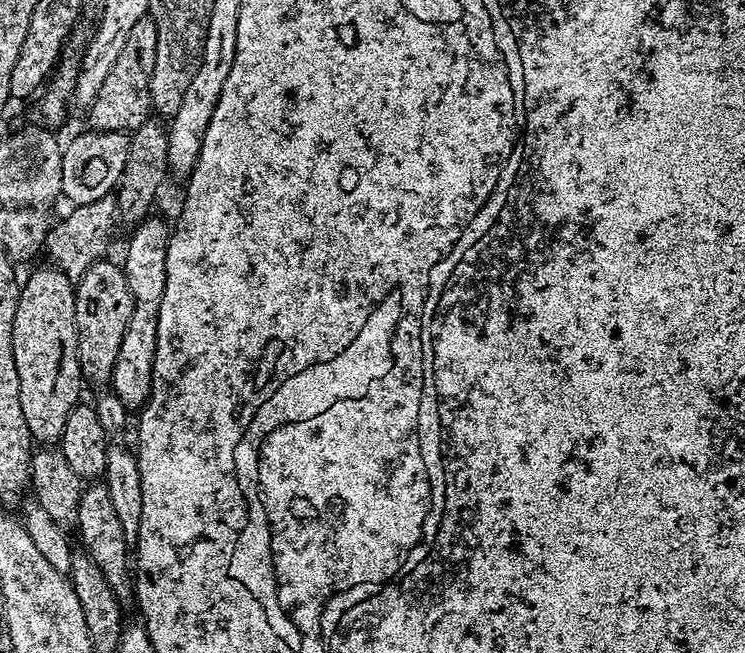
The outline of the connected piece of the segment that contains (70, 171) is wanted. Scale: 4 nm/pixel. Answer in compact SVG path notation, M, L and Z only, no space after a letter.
M85 130L81 136L73 138L62 148L62 186L63 199L75 206L86 202L98 202L98 198L109 195L119 185L120 175L126 166L129 133L98 132Z

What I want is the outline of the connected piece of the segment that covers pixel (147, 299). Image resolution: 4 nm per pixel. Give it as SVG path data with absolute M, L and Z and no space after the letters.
M145 218L131 229L132 237L128 240L128 249L124 252L122 267L126 274L126 282L132 295L132 313L126 326L126 334L122 334L122 346L118 346L118 358L114 362L114 370L110 381L110 391L126 406L129 413L139 413L146 406L152 393L152 375L154 374L154 354L158 346L158 314L162 310L162 294L166 294L166 250L170 235L169 225L160 220Z

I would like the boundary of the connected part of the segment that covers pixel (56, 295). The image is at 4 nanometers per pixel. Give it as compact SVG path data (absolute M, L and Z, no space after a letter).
M55 266L47 267L30 273L28 281L23 281L12 335L14 366L18 366L22 415L26 417L26 426L30 426L30 434L36 442L59 441L62 430L66 430L66 418L70 418L70 410L74 410L82 400L80 396L82 377L76 329L76 289L66 273Z

